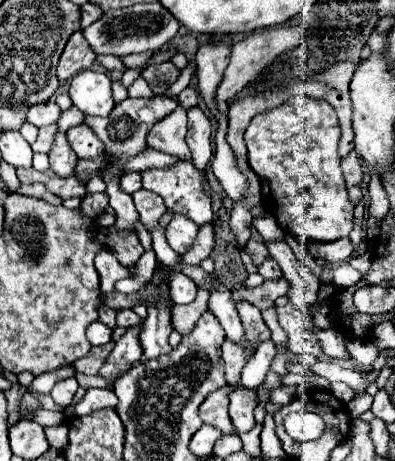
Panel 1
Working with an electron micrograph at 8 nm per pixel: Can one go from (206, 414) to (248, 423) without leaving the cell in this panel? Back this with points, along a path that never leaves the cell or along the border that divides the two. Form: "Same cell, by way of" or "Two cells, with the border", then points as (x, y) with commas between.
Two cells, with the border (233, 433), (233, 425), (230, 423), (228, 413), (228, 407), (230, 404), (229, 396), (231, 395), (233, 390), (236, 390), (238, 388), (238, 385)

